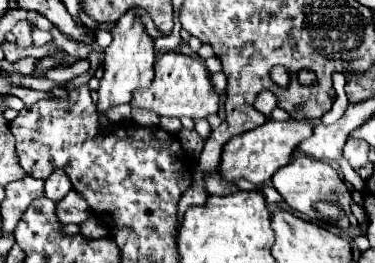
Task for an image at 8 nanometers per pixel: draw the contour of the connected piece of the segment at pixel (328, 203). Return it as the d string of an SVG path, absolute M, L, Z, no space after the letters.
M299 155L289 165L281 167L273 175L271 181L273 181L273 187L285 199L285 203L291 209L295 209L297 213L301 213L303 217L307 217L311 221L325 223L325 225L333 225L339 229L349 227L347 217L351 213L351 209L349 209L351 193L347 191L345 181L339 177L339 173L329 163L319 161L319 159L311 159L307 155Z

